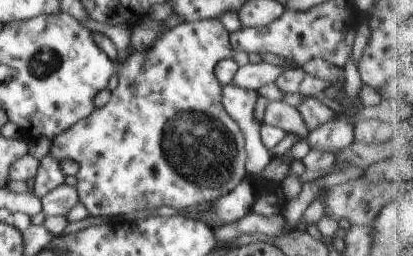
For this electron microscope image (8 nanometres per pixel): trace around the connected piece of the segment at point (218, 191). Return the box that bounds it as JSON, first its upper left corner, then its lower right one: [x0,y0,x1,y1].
[46,18,247,216]

